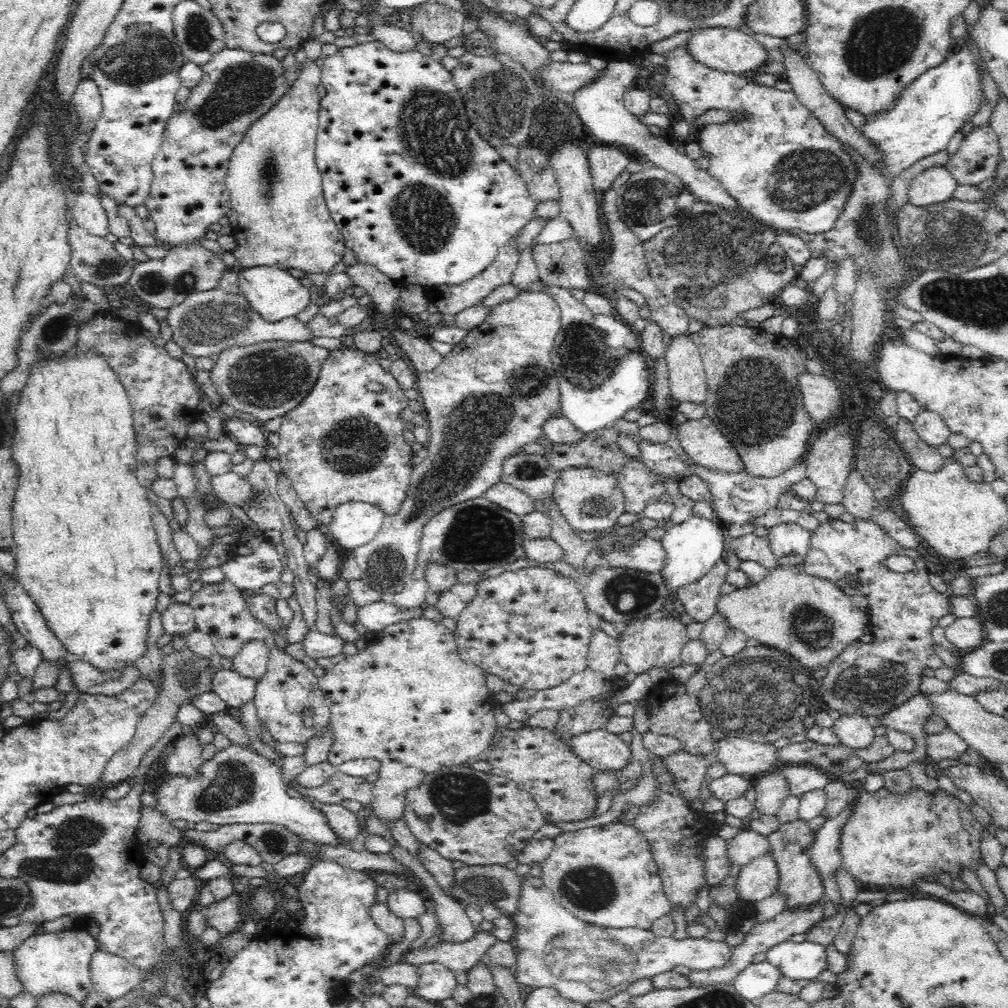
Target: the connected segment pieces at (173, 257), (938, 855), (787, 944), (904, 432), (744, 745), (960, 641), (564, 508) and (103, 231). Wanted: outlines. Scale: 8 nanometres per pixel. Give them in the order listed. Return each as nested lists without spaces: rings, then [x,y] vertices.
[[[198,241],[183,242],[167,250],[162,260],[146,260],[136,264],[130,274],[130,288],[134,294],[154,308],[170,309],[182,304],[186,298],[196,292],[206,292],[218,287],[220,278],[229,267],[216,253],[200,245]]]
[[[914,786],[908,793],[896,794],[885,787],[877,792],[860,794],[854,814],[846,822],[840,841],[841,866],[863,883],[877,886],[912,888],[920,882],[931,882],[931,876],[949,874],[959,878],[962,867],[976,872],[982,864],[979,844],[984,825],[974,817],[972,810],[946,791],[926,794]]]
[[[790,939],[771,946],[765,953],[767,961],[773,964],[782,975],[791,979],[814,979],[827,969],[826,946]]]
[[[901,419],[895,427],[895,440],[916,468],[931,473],[935,473],[942,468],[945,458],[938,452],[937,448],[931,447],[920,439],[912,422]]]
[[[725,735],[725,738],[717,741],[716,746],[718,762],[724,765],[727,774],[755,778],[770,772],[778,762],[779,749],[773,744]]]
[[[978,616],[956,618],[950,626],[945,628],[945,635],[948,642],[954,644],[961,652],[974,650],[987,640],[983,621]]]
[[[574,466],[561,470],[551,497],[575,531],[606,531],[616,526],[618,517],[626,512],[624,493],[617,475],[606,474],[595,468]]]
[[[85,190],[77,194],[70,215],[90,235],[104,237],[109,233],[108,219],[101,200]]]

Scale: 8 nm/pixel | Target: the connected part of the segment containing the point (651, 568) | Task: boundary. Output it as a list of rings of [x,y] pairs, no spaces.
[[[644,537],[628,550],[614,548],[602,557],[602,564],[612,568],[632,568],[644,572],[660,572],[665,567],[666,553],[659,540]]]

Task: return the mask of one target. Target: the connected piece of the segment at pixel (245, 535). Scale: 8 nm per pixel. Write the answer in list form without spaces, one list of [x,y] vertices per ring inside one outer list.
[[[251,527],[243,528],[239,542],[254,552],[249,556],[234,555],[220,566],[226,579],[240,590],[257,590],[265,584],[280,580],[280,572],[285,566],[282,557],[262,533]]]

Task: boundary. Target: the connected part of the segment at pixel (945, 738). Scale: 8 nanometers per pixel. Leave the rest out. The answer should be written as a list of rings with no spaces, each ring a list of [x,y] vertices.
[[[946,727],[940,734],[930,734],[926,738],[926,755],[930,761],[939,763],[942,760],[959,760],[968,750],[966,742],[962,741],[950,727]]]

